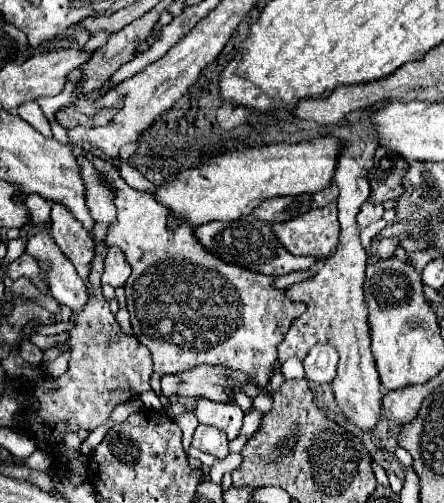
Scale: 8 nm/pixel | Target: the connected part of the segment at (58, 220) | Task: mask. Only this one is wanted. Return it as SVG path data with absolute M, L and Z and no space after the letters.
M53 204L51 220L53 220L53 226L49 230L49 236L55 240L61 252L65 252L65 256L73 262L77 274L85 280L87 288L91 290L89 272L91 272L91 260L95 258L93 238L81 226L81 222L73 218L73 214L69 214L67 208L59 204Z

